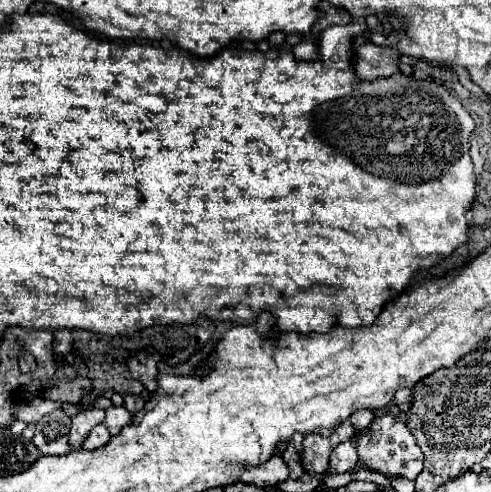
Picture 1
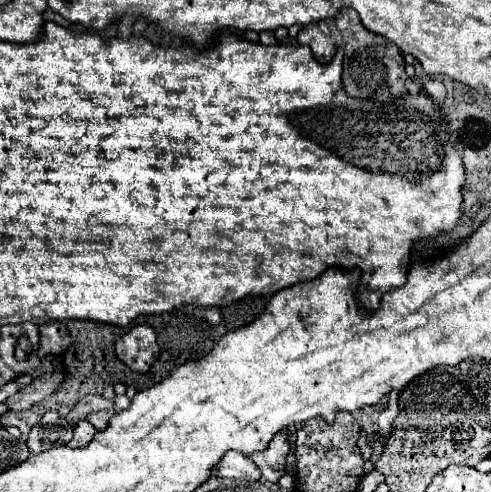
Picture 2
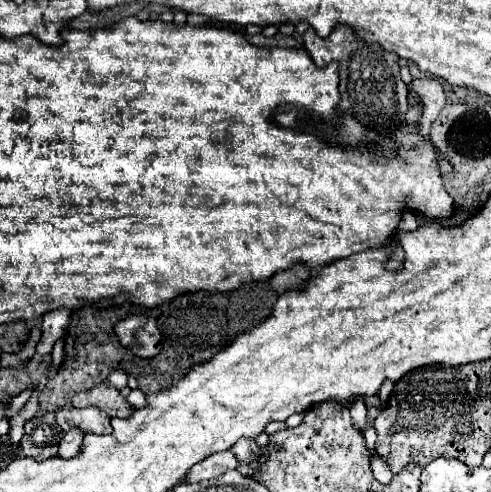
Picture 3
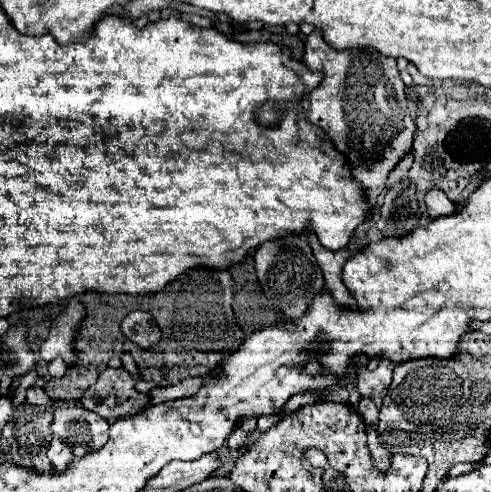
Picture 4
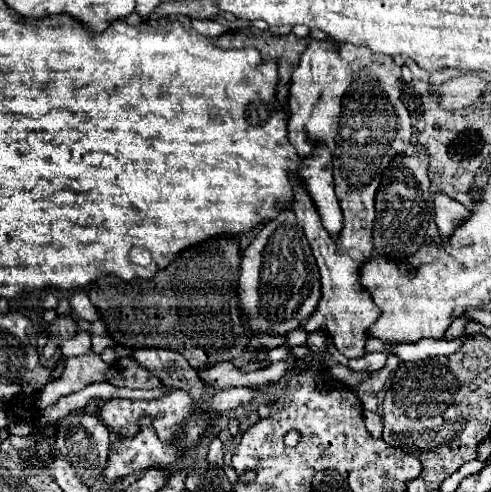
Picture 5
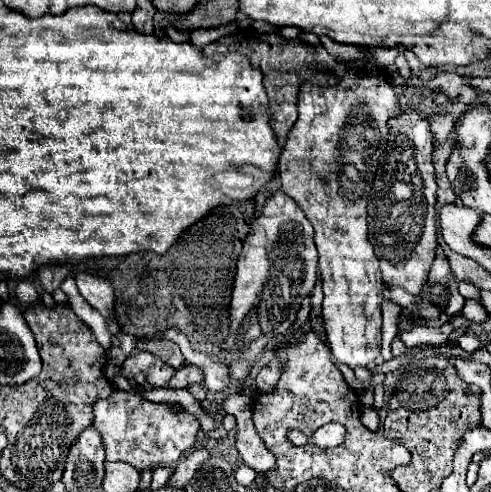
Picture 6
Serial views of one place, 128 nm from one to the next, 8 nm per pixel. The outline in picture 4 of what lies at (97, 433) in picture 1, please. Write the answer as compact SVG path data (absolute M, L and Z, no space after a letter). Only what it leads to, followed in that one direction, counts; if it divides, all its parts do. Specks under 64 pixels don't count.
M56 436L52 438L52 442L50 442L46 454L48 454L48 458L50 458L50 462L52 462L52 466L56 468L58 474L66 472L66 468L68 468L70 462L74 460L74 454L70 452L70 448L64 446L64 442L62 442L60 438L56 438Z

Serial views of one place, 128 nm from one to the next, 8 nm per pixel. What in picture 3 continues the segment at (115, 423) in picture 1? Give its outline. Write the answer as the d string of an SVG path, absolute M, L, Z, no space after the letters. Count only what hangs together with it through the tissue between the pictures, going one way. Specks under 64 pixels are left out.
M62 406L56 412L56 422L62 428L62 432L70 432L72 428L86 432L110 432L110 418L104 416L98 408L74 408L74 406Z

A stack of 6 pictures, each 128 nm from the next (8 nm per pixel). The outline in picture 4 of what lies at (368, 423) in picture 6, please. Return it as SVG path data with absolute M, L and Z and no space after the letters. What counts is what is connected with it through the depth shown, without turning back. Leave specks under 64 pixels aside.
M368 424L366 432L368 432L368 448L370 448L370 454L374 458L374 464L378 470L386 472L390 468L390 458L388 458L388 450L380 448L380 442L376 436L376 424Z

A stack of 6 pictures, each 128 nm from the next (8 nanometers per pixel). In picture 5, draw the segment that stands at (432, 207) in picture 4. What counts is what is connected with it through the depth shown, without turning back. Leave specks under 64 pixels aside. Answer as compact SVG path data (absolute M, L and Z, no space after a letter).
M436 194L434 196L434 222L440 230L440 236L444 240L448 240L456 228L470 218L470 210L466 206L462 206L460 202L456 202L454 198L446 196L446 194Z

